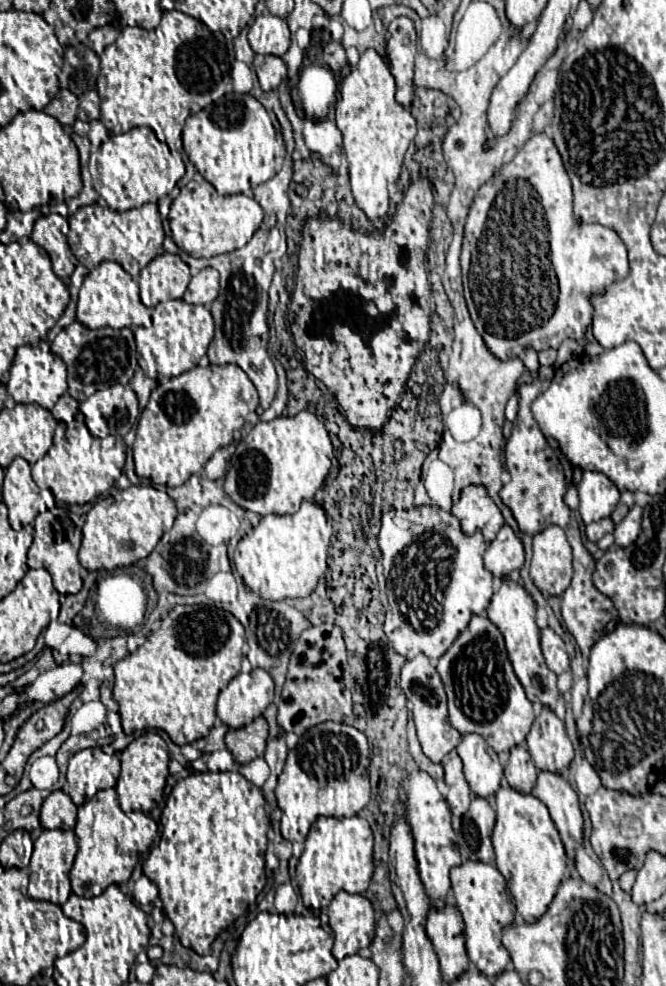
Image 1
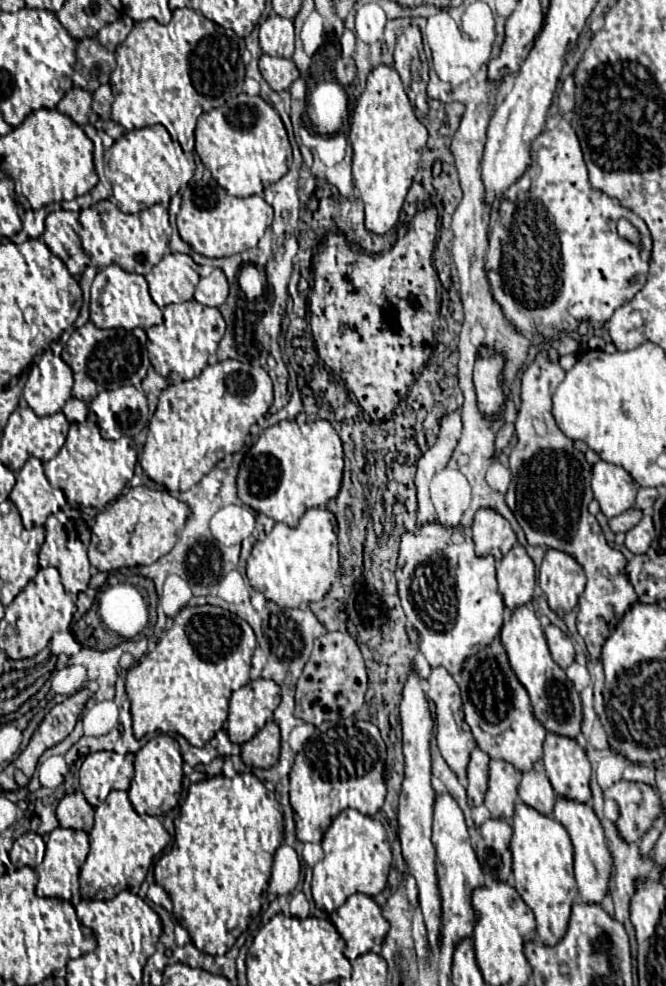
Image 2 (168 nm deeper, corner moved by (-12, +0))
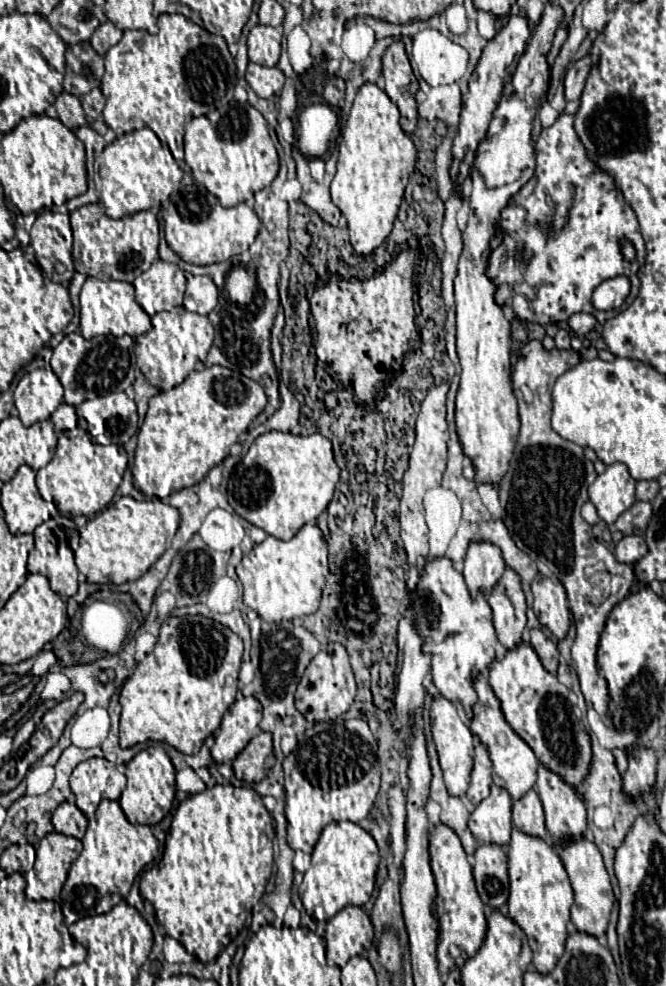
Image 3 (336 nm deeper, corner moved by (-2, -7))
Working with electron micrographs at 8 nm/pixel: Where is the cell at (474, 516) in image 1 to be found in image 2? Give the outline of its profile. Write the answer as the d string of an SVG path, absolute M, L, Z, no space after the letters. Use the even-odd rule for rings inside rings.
M479 508L475 512L471 530L479 556L491 554L495 560L501 560L517 544L517 536L511 524L501 514L495 514L495 510Z

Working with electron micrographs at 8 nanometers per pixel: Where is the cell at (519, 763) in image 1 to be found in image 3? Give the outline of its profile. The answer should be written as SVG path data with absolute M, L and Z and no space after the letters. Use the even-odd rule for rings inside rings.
M529 791L523 799L513 803L513 825L531 837L547 837L543 805L535 791Z

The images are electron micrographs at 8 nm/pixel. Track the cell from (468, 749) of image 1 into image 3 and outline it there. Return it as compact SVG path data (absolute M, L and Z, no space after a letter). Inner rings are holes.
M493 785L491 795L483 799L471 813L469 829L481 843L509 845L511 837L511 797L505 789Z

